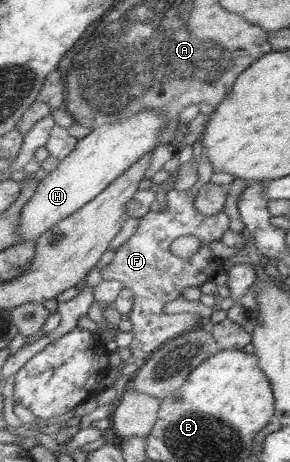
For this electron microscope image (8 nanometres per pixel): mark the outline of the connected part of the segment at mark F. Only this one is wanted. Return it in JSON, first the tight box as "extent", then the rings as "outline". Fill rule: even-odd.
{"extent":[99,187,229,359],"outline":[[[169,187],[166,192],[167,207],[164,212],[148,212],[138,219],[134,234],[118,249],[112,252],[112,259],[102,265],[99,271],[101,280],[117,280],[133,294],[133,306],[128,314],[132,325],[132,339],[128,346],[132,356],[145,359],[168,339],[198,328],[204,319],[198,314],[164,314],[163,307],[181,295],[186,286],[200,287],[204,282],[212,281],[221,261],[211,255],[208,245],[219,241],[229,229],[229,220],[224,212],[214,216],[203,216],[196,211],[192,198],[187,191],[178,191]],[[180,236],[194,236],[200,239],[200,249],[196,255],[182,259],[170,253],[171,243]]]}

